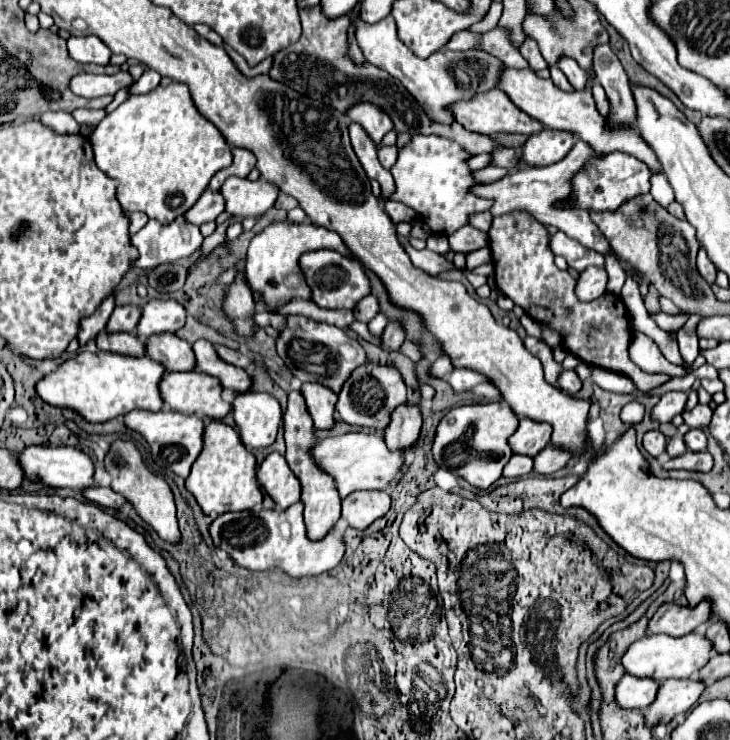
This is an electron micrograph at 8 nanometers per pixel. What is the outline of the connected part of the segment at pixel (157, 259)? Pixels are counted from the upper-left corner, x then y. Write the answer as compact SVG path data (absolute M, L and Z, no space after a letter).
M179 216L165 226L159 224L157 220L149 220L145 228L139 230L131 240L139 250L135 266L155 268L159 264L191 256L195 250L199 250L203 236L197 226L185 222Z

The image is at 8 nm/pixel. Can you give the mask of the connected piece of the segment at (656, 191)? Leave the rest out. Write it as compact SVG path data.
M663 174L651 178L651 196L663 206L669 206L669 202L673 202L673 188Z

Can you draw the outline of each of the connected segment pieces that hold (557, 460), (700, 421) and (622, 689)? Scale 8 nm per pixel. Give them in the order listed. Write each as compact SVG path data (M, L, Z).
M547 446L537 456L533 456L533 474L551 476L551 474L559 472L569 460L571 460L569 452L563 452L563 450L557 450L553 446Z
M697 404L693 410L683 412L683 420L689 428L705 428L711 422L713 410L707 404Z
M625 674L615 686L615 702L625 710L643 710L653 702L659 682L651 678L635 678Z

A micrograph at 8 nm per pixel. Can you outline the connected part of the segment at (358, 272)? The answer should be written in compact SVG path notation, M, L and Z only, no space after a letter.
M315 250L299 258L301 270L305 272L307 284L313 292L313 302L325 308L353 308L355 302L369 294L369 280L363 272L363 266L349 256L343 256L333 250Z

